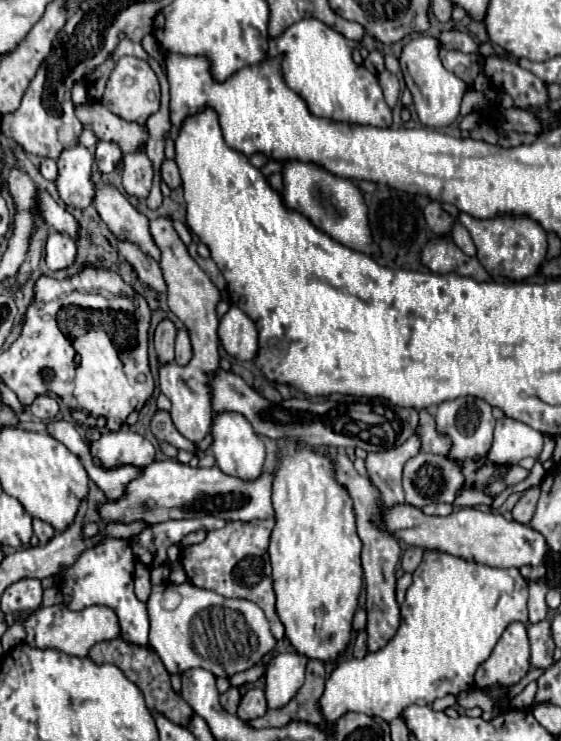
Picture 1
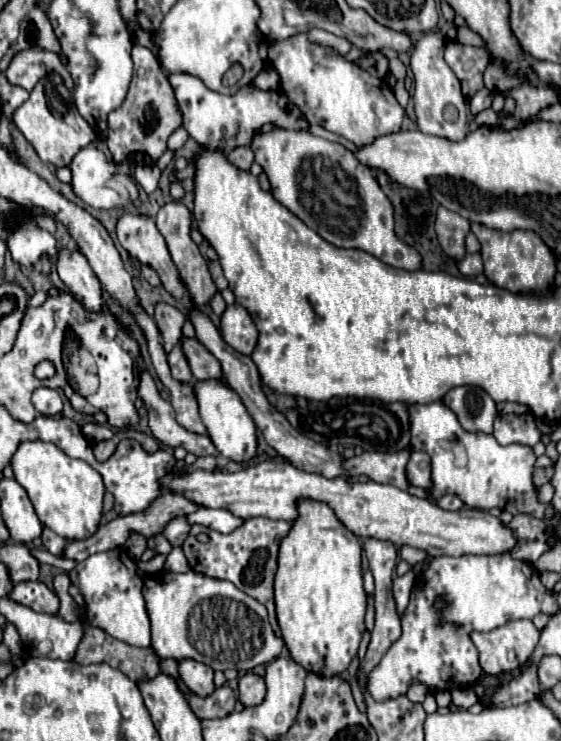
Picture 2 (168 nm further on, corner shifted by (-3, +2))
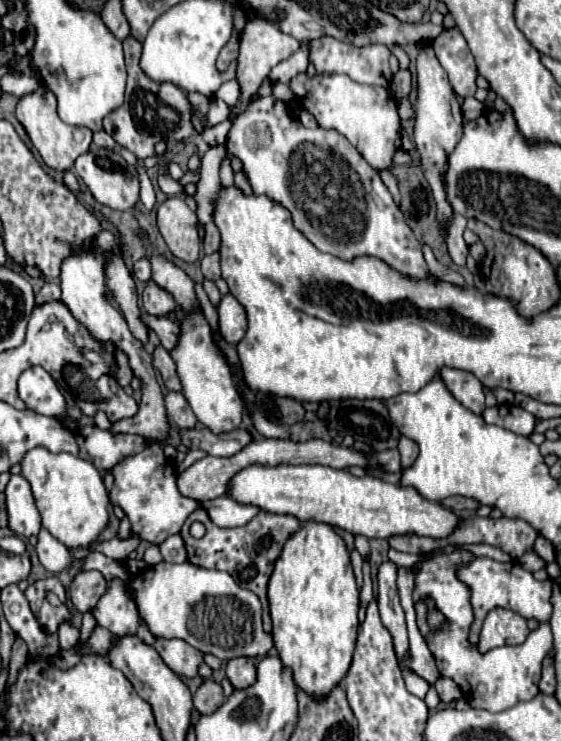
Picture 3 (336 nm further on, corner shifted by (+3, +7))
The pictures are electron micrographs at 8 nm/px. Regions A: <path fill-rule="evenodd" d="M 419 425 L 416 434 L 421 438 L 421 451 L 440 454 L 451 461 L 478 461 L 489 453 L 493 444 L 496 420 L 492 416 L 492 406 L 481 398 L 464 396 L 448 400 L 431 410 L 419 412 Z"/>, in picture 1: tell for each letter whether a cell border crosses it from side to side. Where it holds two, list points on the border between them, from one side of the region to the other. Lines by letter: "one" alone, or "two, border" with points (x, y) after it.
A: two, border (433, 412), (435, 429), (450, 441), (450, 447), (446, 455)

